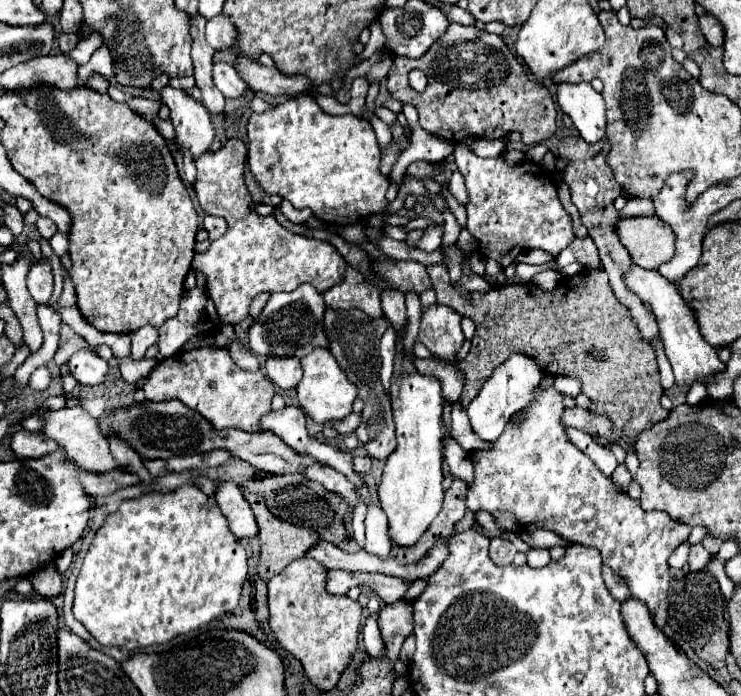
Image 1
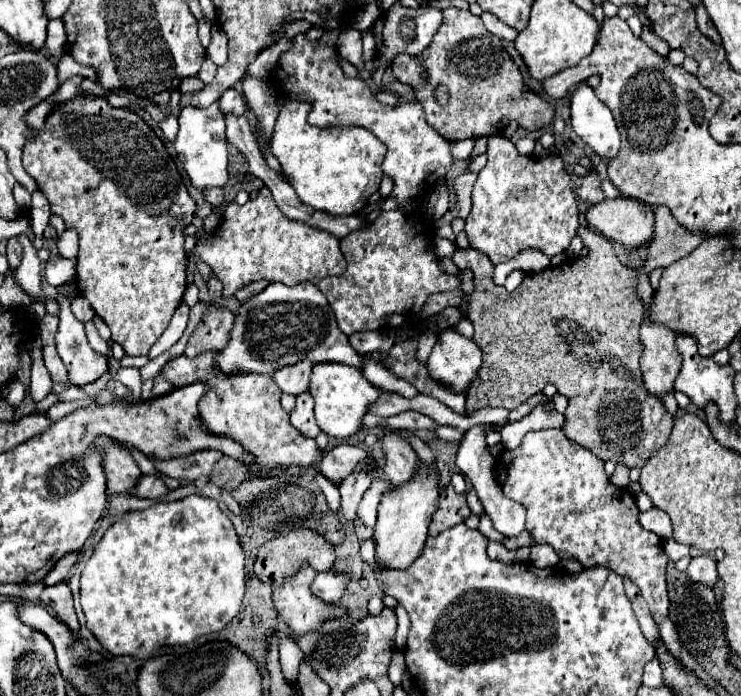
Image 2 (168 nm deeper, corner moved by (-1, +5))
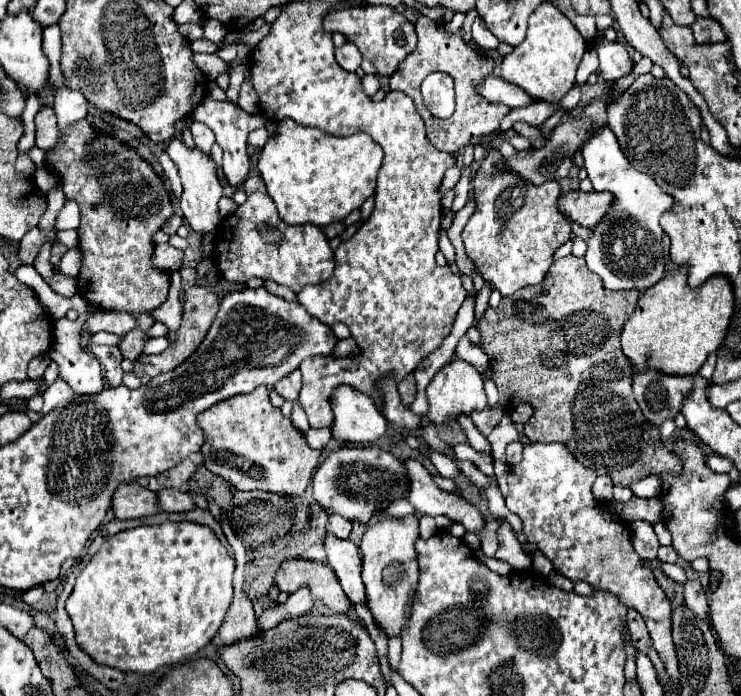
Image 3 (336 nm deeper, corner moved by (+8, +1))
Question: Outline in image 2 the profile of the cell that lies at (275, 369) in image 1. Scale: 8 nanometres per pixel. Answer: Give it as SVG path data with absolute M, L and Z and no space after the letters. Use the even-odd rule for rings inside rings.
M309 361L297 363L293 367L283 367L283 369L275 371L273 379L283 393L299 395L309 389L309 371L311 369L313 369L313 363L309 363Z

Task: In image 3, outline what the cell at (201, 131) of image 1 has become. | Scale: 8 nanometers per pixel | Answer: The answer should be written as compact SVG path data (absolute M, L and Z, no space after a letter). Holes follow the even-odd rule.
M172 137L166 147L170 159L176 163L180 179L182 179L182 197L180 207L184 213L184 219L196 233L214 233L220 217L218 217L218 201L222 197L222 185L216 175L216 163L208 153L204 153L200 147L188 147L180 137Z

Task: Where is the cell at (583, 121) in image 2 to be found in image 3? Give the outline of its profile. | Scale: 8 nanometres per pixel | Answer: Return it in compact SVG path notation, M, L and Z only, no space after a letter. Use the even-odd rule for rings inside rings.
M600 127L590 139L586 139L582 143L582 157L584 157L584 167L588 171L588 179L592 181L594 189L610 191L614 195L610 215L606 215L602 219L602 223L596 227L596 231L590 231L590 237L586 241L588 251L584 255L586 265L590 271L600 275L604 281L604 287L608 287L612 291L614 289L640 289L640 291L644 291L644 289L652 287L654 283L658 283L666 273L664 265L662 265L662 245L660 245L664 231L662 231L658 219L664 211L668 211L674 205L674 199L668 193L664 193L650 175L636 171L628 163L614 133L608 127Z

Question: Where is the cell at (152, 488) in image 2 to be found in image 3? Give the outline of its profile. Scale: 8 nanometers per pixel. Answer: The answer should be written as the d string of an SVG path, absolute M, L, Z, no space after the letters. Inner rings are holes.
M162 489L158 491L158 507L162 511L188 511L194 507L194 503L188 493L178 489Z

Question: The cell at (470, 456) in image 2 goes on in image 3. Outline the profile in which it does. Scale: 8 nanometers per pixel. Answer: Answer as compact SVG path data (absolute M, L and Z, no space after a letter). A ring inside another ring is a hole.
M498 519L500 527L498 527L498 551L496 551L496 559L508 561L514 569L530 569L530 557L520 549L520 543L510 527L510 523L506 519Z

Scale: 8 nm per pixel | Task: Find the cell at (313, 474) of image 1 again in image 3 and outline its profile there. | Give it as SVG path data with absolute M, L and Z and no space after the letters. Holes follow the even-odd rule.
M398 499L388 503L382 511L378 511L380 515L388 515L388 517L404 517L408 513L416 513L416 509L406 501L406 499Z

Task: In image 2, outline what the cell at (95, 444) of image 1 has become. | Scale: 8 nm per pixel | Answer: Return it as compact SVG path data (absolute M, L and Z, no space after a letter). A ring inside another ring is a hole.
M97 439L97 447L103 449L103 467L107 473L107 487L111 495L129 495L143 475L131 453L125 447L117 447L115 441Z

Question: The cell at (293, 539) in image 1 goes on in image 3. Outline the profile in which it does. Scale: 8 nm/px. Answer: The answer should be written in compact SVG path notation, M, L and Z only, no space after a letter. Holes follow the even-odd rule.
M302 557L286 559L280 563L278 573L274 575L274 583L284 593L292 593L300 585L308 585L314 601L324 603L334 613L346 613L352 605L344 595L332 567L322 561L310 561Z

